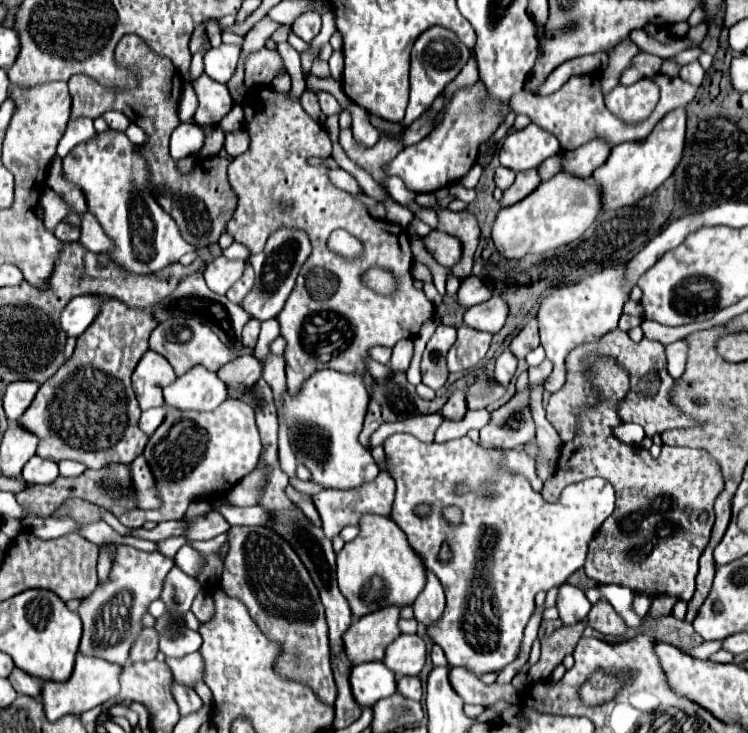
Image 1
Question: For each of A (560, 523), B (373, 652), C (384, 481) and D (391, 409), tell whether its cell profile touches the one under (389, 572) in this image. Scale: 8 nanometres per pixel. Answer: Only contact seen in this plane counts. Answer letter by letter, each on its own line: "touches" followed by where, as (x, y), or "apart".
A: touches (408, 542)
B: touches (377, 609)
C: touches (372, 513)
D: apart

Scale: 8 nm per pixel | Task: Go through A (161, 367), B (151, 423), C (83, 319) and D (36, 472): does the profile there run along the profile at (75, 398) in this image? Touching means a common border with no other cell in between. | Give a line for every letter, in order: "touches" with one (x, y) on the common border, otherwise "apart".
A: touches (132, 384)
B: touches (139, 427)
C: touches (94, 318)
D: touches (46, 458)

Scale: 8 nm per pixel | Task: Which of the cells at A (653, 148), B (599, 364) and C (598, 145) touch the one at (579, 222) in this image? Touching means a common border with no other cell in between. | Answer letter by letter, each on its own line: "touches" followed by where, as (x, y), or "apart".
A: touches (600, 191)
B: apart
C: touches (577, 175)

